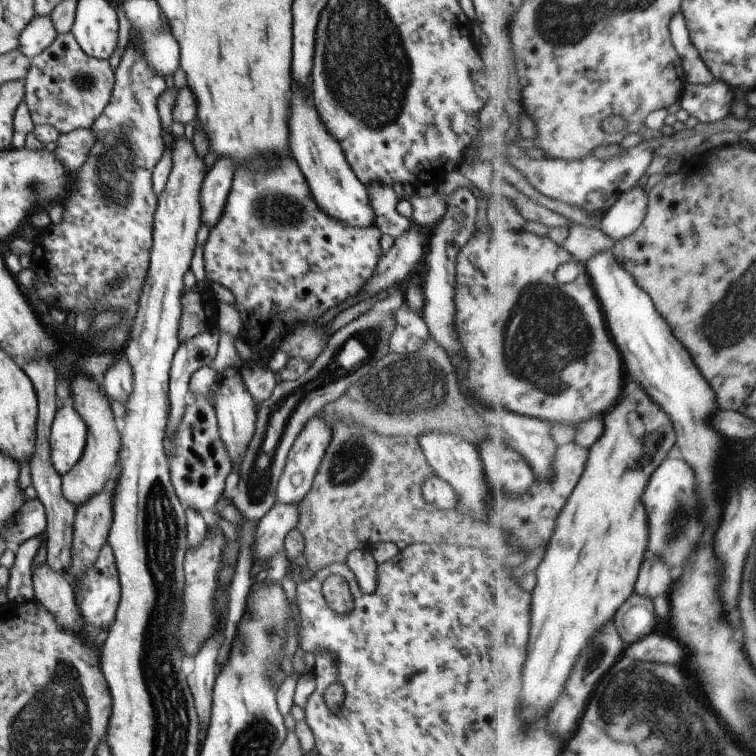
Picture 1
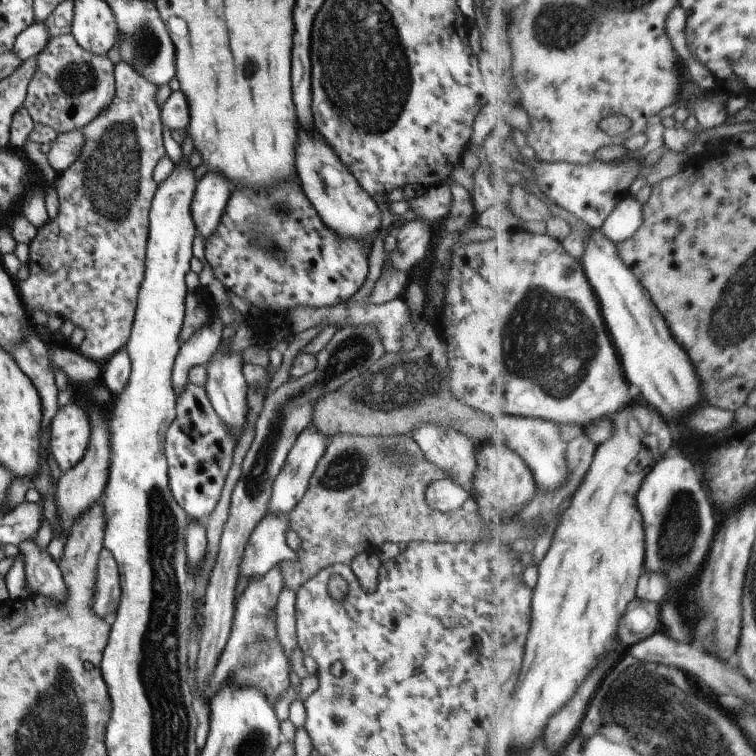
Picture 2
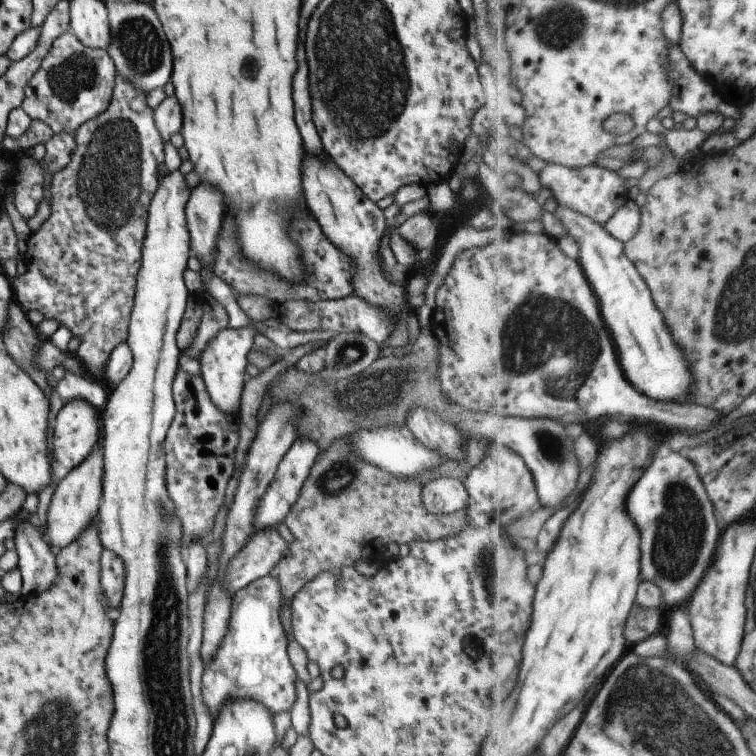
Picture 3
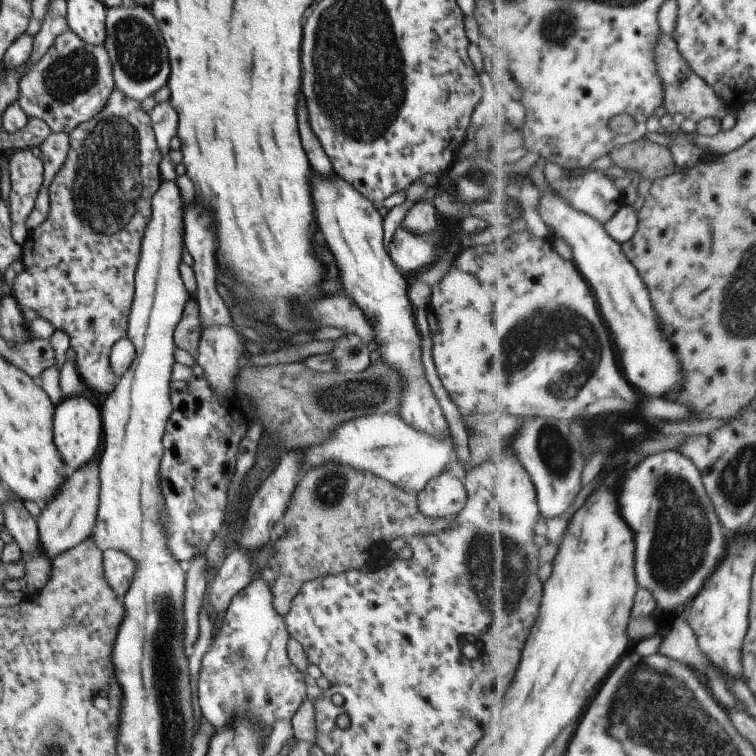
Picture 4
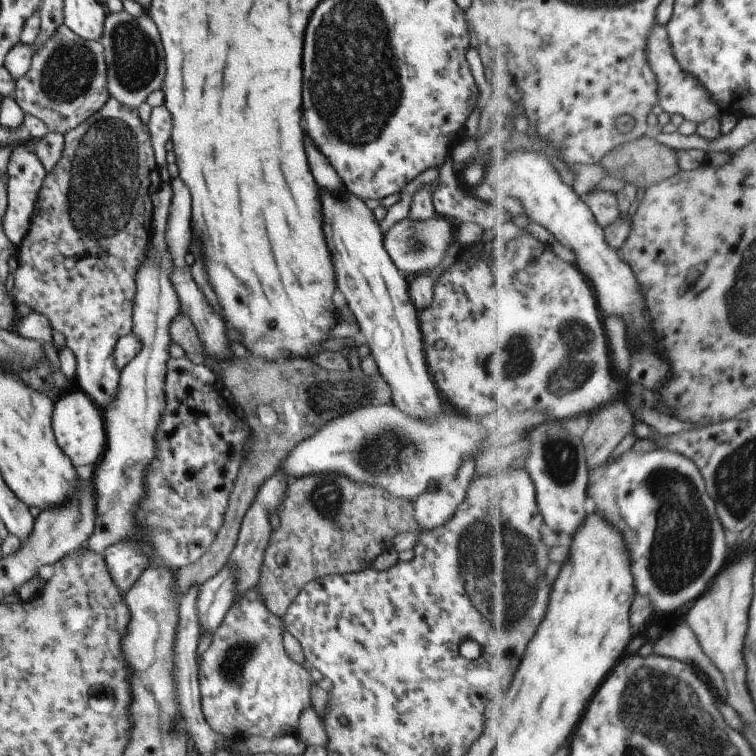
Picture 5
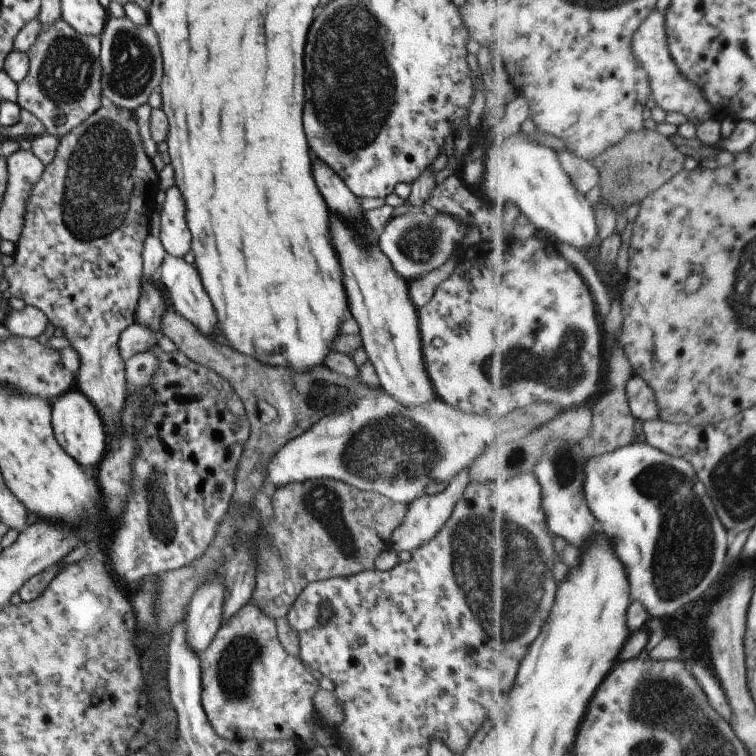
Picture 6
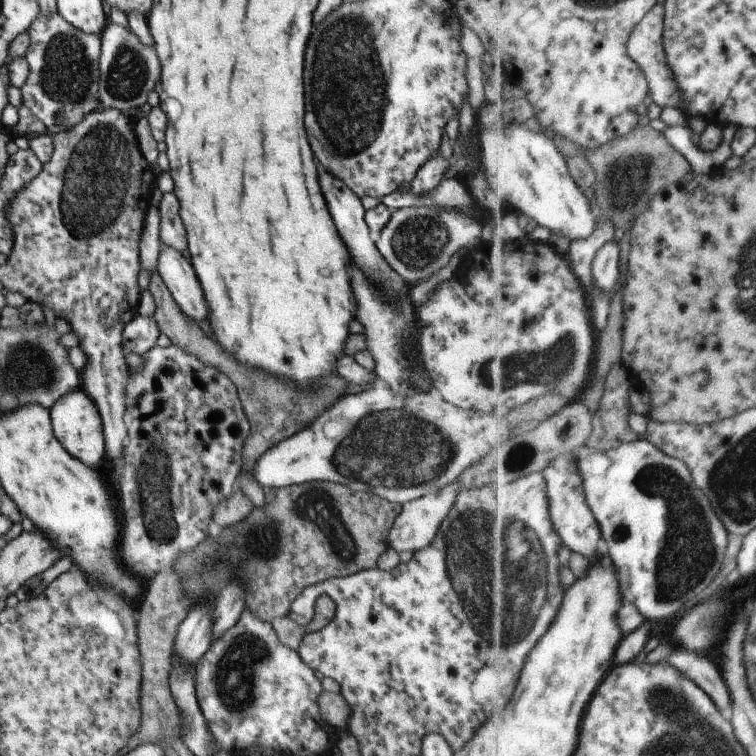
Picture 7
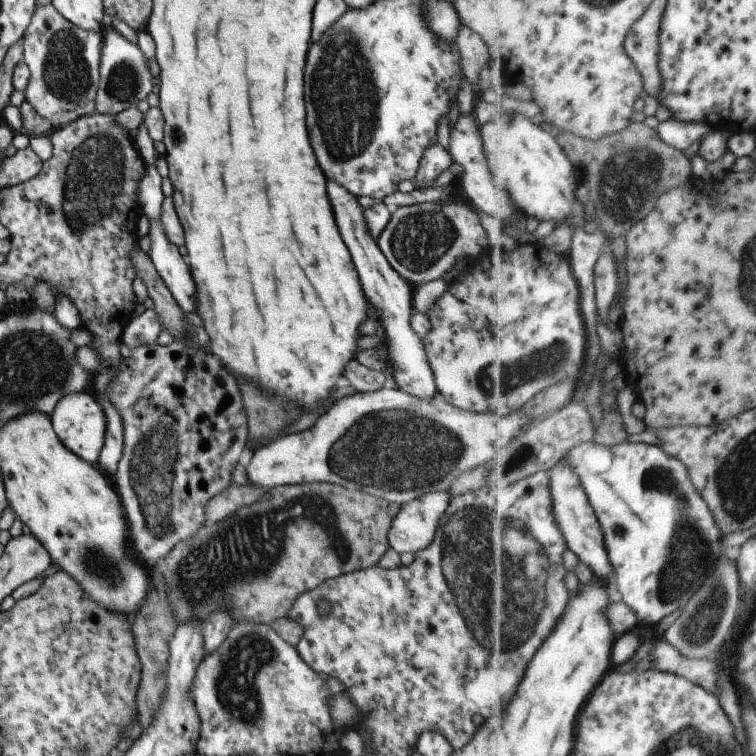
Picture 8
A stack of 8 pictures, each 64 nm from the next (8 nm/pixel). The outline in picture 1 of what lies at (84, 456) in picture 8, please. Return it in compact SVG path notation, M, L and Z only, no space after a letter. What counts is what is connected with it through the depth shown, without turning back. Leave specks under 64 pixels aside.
M69 403L55 411L49 437L49 462L58 475L71 470L85 446L85 423Z

